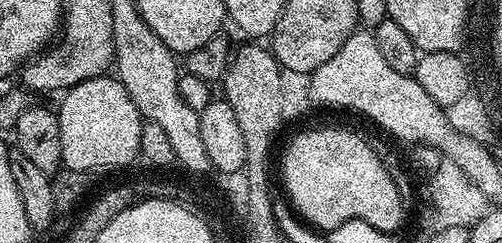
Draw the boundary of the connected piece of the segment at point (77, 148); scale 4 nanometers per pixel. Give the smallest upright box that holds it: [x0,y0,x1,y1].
[56,76,144,172]

